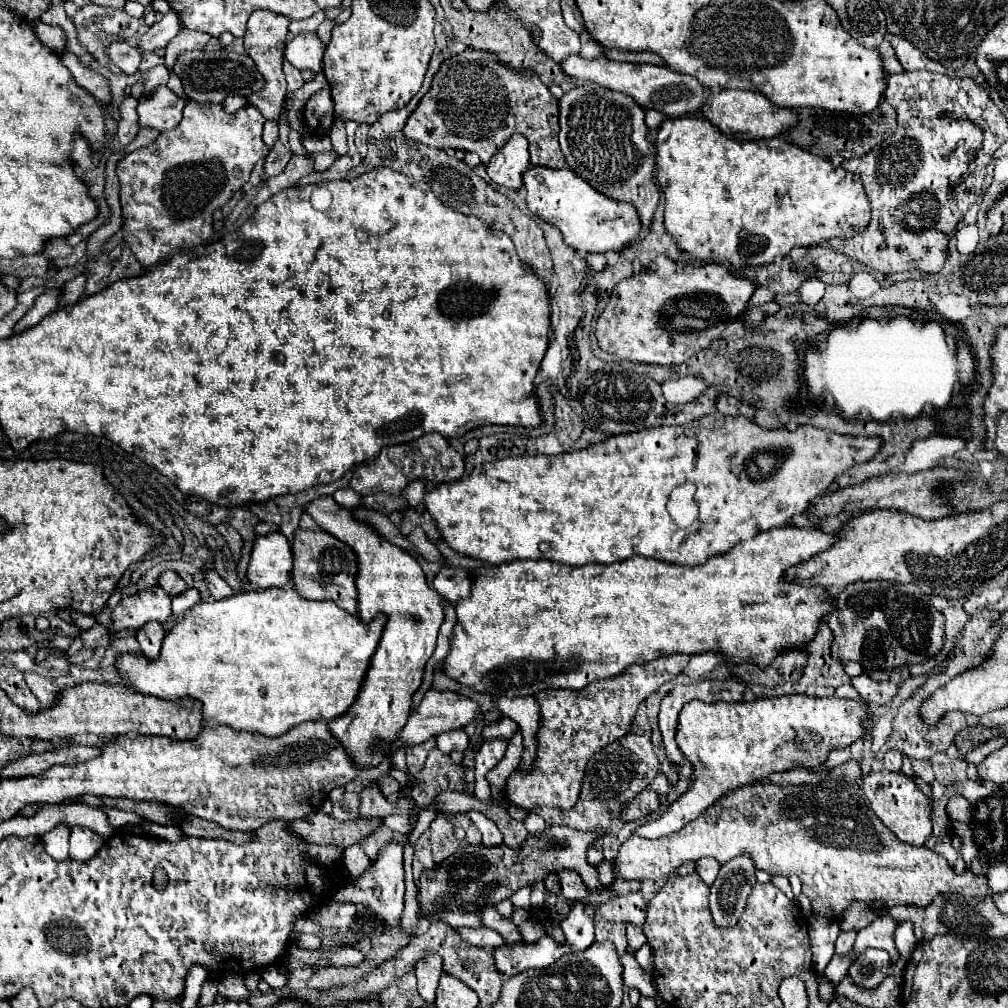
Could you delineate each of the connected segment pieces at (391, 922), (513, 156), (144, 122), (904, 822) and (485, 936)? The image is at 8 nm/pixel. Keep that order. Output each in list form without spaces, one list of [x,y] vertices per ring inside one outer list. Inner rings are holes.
[[[389,841],[377,855],[375,861],[371,861],[371,867],[359,875],[353,883],[347,883],[339,889],[331,889],[331,899],[333,901],[347,901],[347,903],[357,903],[369,907],[369,911],[377,913],[389,927],[399,927],[399,919],[403,913],[403,893],[405,893],[405,883],[403,883],[403,845],[399,841]]]
[[[513,135],[487,165],[489,179],[507,189],[521,187],[521,175],[529,167],[529,151],[523,135]]]
[[[157,87],[149,97],[139,99],[139,105],[137,105],[139,127],[169,131],[177,127],[177,123],[181,121],[183,107],[185,107],[185,101],[179,99],[175,93],[171,93],[169,87]]]
[[[877,769],[863,777],[863,791],[875,815],[897,835],[899,841],[905,841],[909,845],[925,845],[925,841],[933,831],[933,821],[931,821],[933,809],[929,797],[919,791],[919,787],[913,783],[911,777],[907,777],[901,771],[893,773],[887,769]]]
[[[459,927],[457,933],[461,935],[461,939],[469,941],[471,945],[477,945],[477,947],[483,947],[483,949],[495,949],[497,945],[505,945],[503,937],[489,929],[489,927],[477,927],[477,929],[469,929],[469,927]]]

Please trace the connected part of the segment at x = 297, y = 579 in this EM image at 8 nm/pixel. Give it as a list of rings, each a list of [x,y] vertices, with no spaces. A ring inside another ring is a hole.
[[[297,529],[293,535],[293,589],[305,599],[331,599],[347,613],[357,613],[357,589],[355,589],[355,571],[357,559],[355,553],[347,549],[345,543],[337,541],[329,533],[317,529]],[[339,549],[339,555],[337,555]]]

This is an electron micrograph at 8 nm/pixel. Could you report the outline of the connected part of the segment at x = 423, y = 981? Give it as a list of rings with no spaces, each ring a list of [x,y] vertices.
[[[431,953],[431,955],[423,957],[415,965],[415,973],[417,973],[417,981],[419,981],[419,993],[429,1005],[433,1005],[435,1002],[441,965],[443,965],[443,961],[437,953]]]

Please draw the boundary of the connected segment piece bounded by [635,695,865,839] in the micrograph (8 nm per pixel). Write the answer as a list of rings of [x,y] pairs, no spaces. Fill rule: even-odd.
[[[783,695],[783,697],[769,697],[769,699],[755,699],[755,701],[741,701],[741,703],[703,703],[703,701],[689,701],[679,715],[677,735],[675,741],[681,749],[681,753],[693,763],[695,767],[695,779],[691,789],[679,797],[661,817],[637,827],[635,835],[657,839],[665,837],[669,833],[675,833],[677,829],[685,827],[693,819],[697,819],[709,805],[715,803],[715,799],[723,791],[731,791],[739,785],[753,783],[761,777],[767,777],[771,771],[787,771],[793,765],[805,765],[805,767],[817,767],[823,763],[833,749],[849,747],[853,741],[863,737],[861,721],[865,717],[865,709],[849,699],[839,697],[809,697],[809,695]]]

